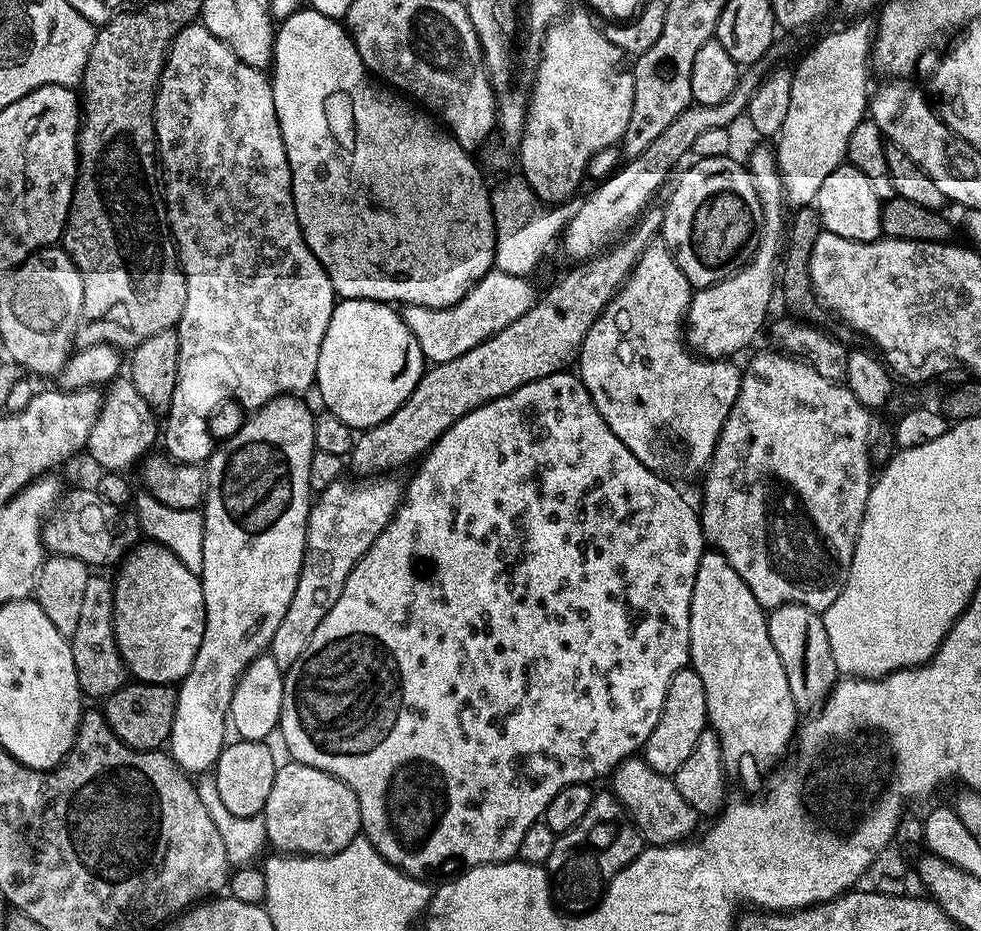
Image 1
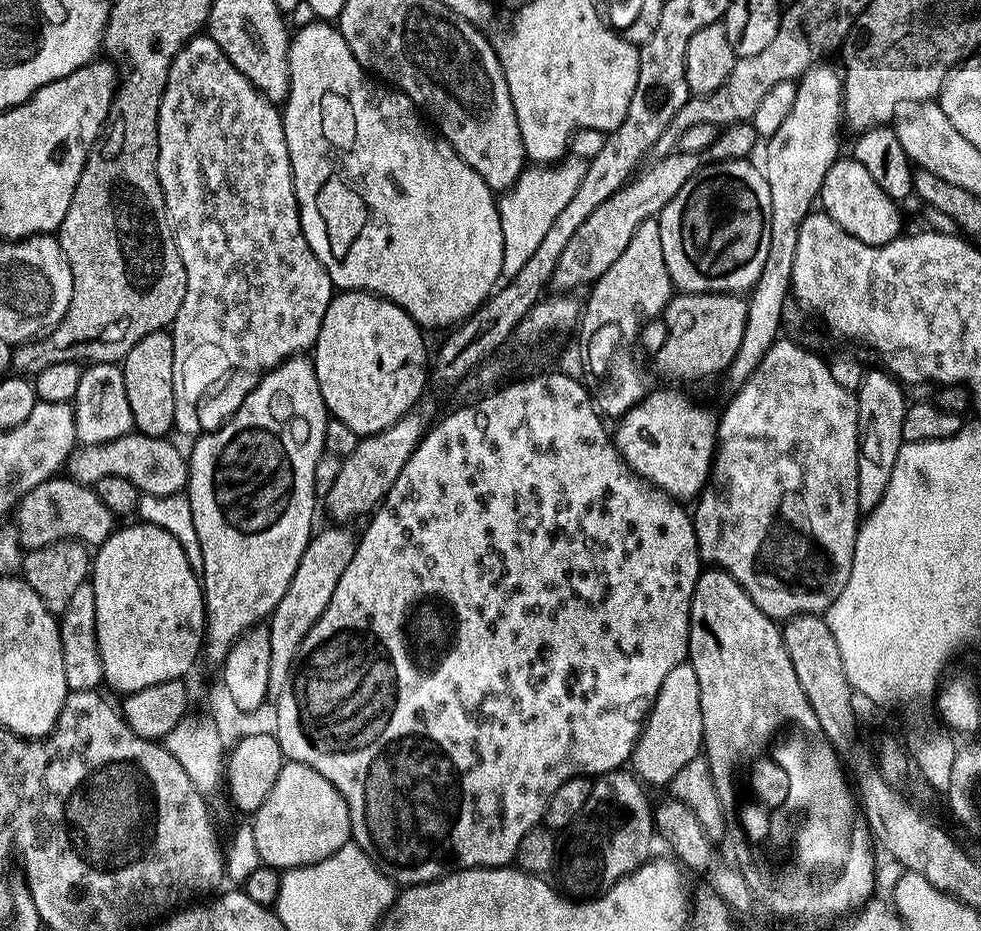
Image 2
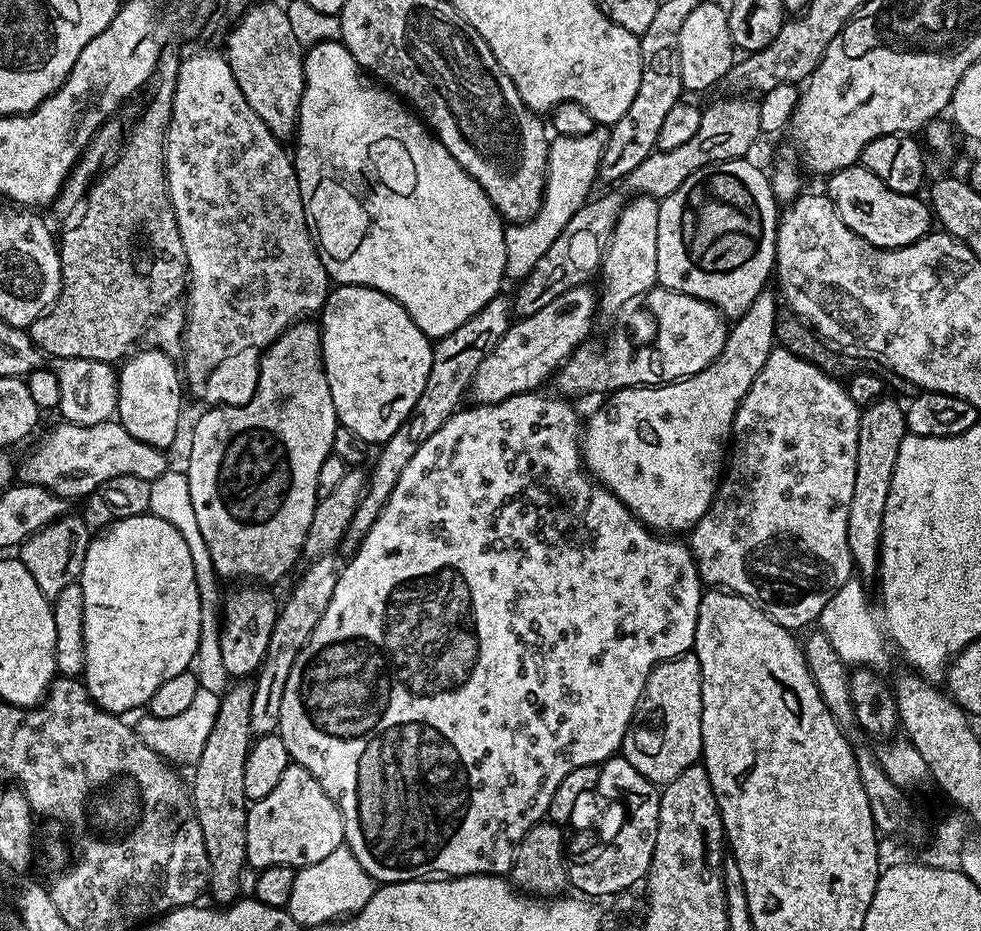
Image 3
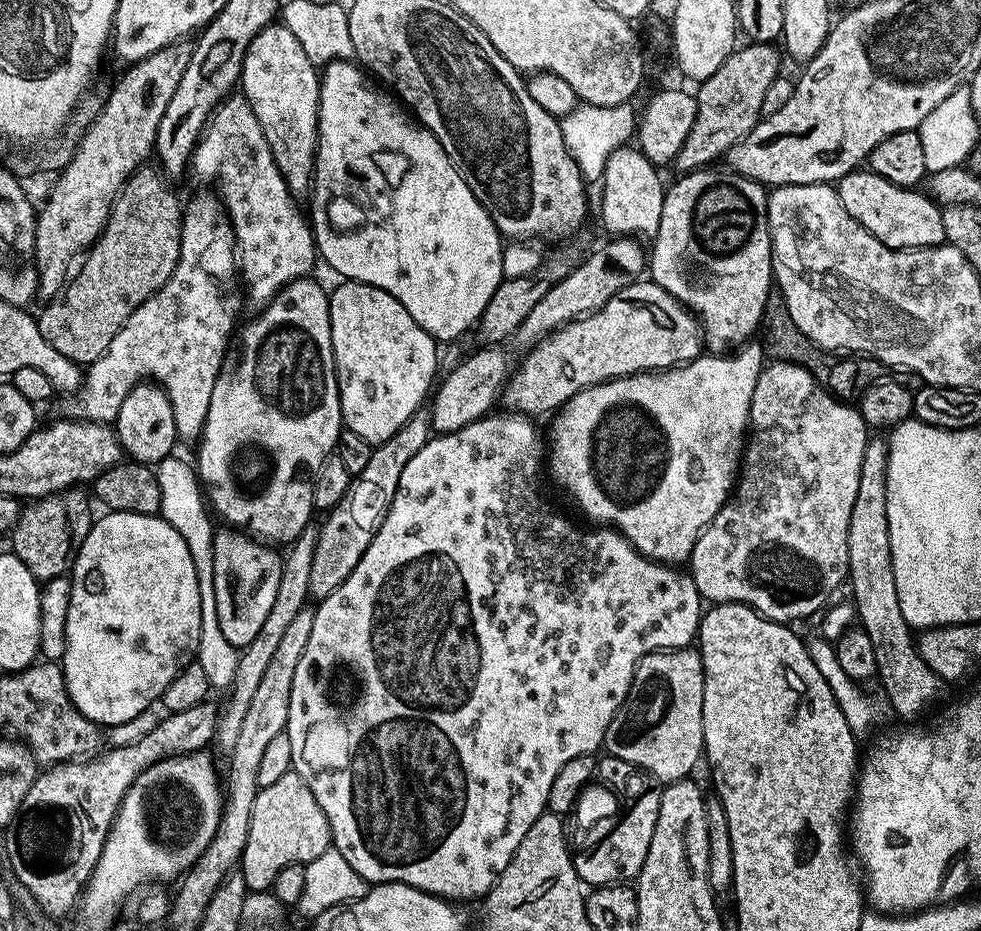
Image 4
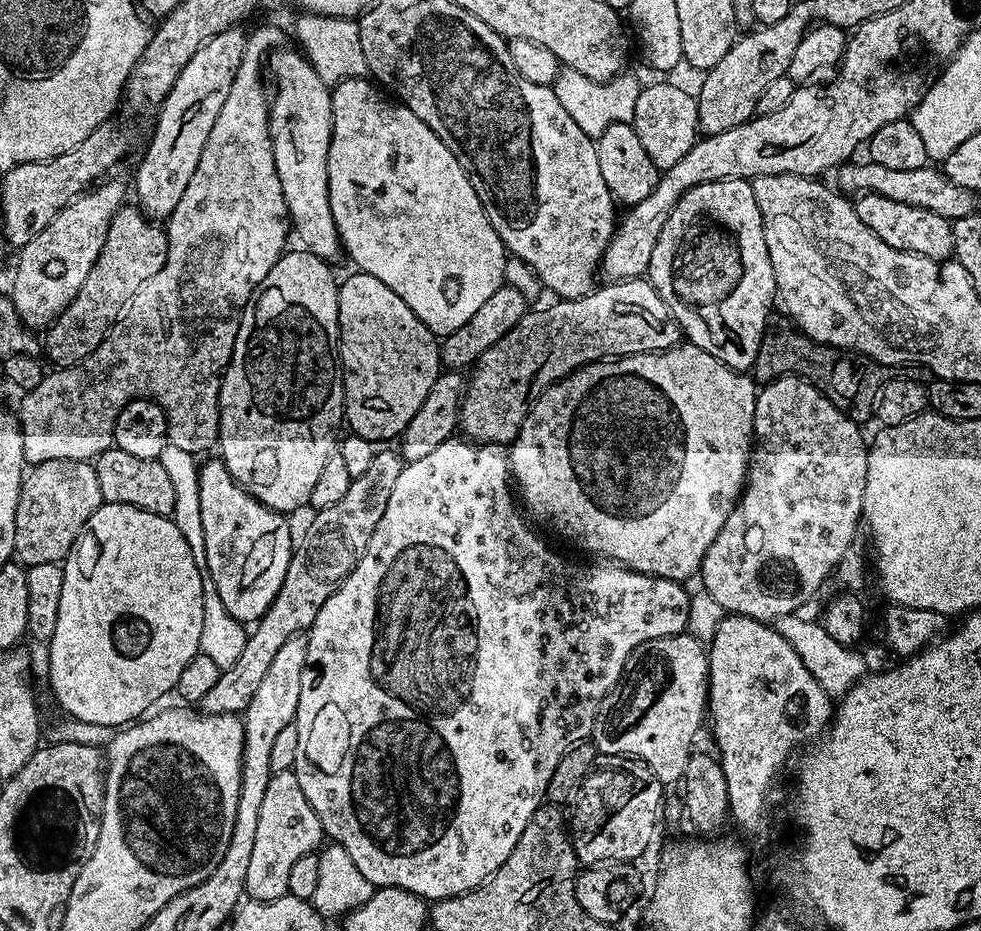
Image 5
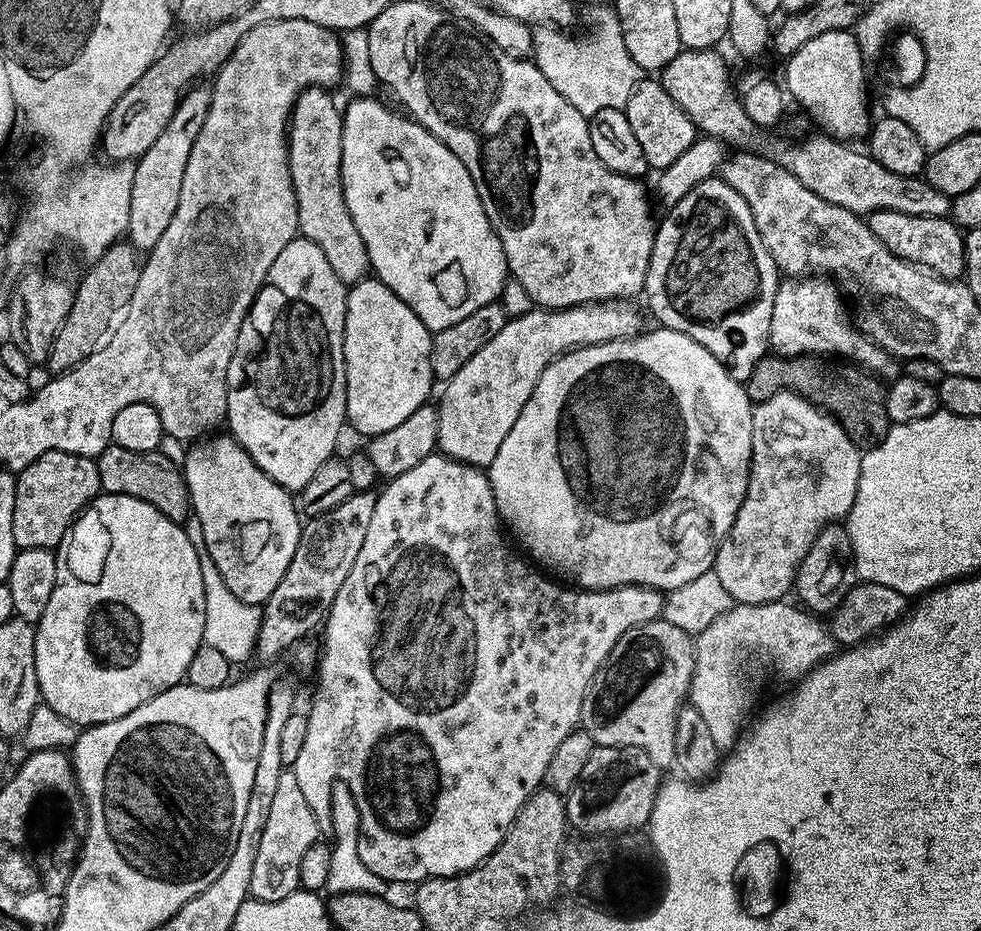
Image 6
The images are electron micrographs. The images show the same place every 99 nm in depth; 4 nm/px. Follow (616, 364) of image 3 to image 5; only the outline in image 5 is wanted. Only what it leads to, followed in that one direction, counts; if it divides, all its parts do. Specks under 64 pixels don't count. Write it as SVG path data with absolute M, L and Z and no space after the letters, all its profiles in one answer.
M617 280L603 286L597 286L585 296L573 300L557 299L553 308L525 312L518 326L514 326L514 330L502 334L502 338L498 338L498 342L494 342L494 346L490 346L486 354L477 358L470 372L472 377L469 375L466 380L464 398L460 401L458 428L467 439L477 444L511 445L524 425L536 397L541 396L550 385L565 380L583 364L643 352L665 352L681 343L682 333L678 322L670 314L666 302L662 302L651 280Z

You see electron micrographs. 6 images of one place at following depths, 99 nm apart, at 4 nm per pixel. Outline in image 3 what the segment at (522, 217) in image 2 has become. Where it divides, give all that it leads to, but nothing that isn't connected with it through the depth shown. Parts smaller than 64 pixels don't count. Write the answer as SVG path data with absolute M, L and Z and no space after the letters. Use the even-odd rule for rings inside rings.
M595 130L581 136L557 135L548 145L548 183L544 194L544 202L540 212L533 220L512 222L504 229L506 242L505 277L509 281L519 282L524 280L534 266L538 266L538 258L550 250L550 245L566 226L569 216L574 209L587 204L593 195L592 187L598 184L600 163L604 153L605 133ZM601 132L601 133L600 133ZM592 192L592 193L591 193ZM572 199L572 205L567 200Z

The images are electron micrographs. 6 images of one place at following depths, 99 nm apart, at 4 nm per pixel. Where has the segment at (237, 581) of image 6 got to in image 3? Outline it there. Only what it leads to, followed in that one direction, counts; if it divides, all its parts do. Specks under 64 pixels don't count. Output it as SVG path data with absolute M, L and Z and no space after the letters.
M248 587L252 588L236 588L222 600L222 662L226 662L226 670L232 678L248 678L259 672L260 663L266 654L266 646L270 646L270 634L274 630L278 611L278 600L264 589L267 587Z

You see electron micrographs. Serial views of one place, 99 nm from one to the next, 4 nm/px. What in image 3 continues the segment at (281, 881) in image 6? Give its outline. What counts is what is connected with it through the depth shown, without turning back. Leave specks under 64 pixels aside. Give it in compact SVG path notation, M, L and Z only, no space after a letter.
M289 763L278 786L248 809L246 864L249 869L290 866L299 870L322 862L343 844L344 823L340 808L301 764Z

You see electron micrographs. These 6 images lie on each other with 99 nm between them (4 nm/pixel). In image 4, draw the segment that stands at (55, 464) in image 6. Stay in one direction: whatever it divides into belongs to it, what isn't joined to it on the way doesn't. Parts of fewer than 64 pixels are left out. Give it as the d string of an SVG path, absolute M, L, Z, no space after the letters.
M74 487L66 492L56 492L53 496L31 501L21 511L16 527L10 533L12 551L38 582L68 576L86 534L92 529L92 508L80 492L83 491L79 487Z

